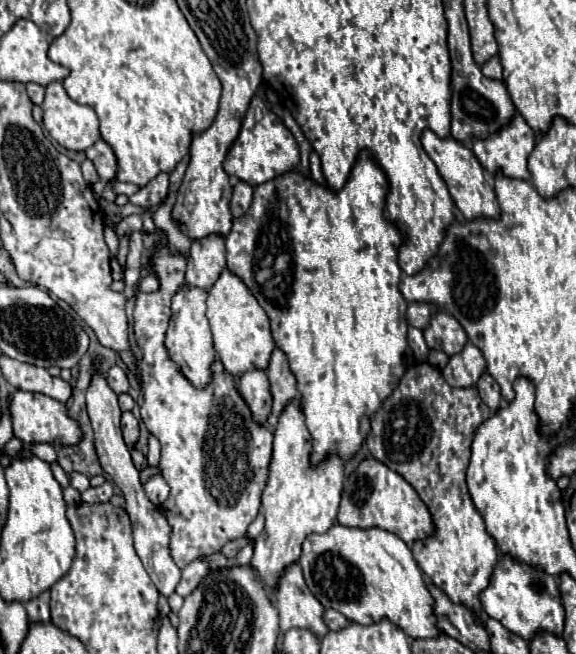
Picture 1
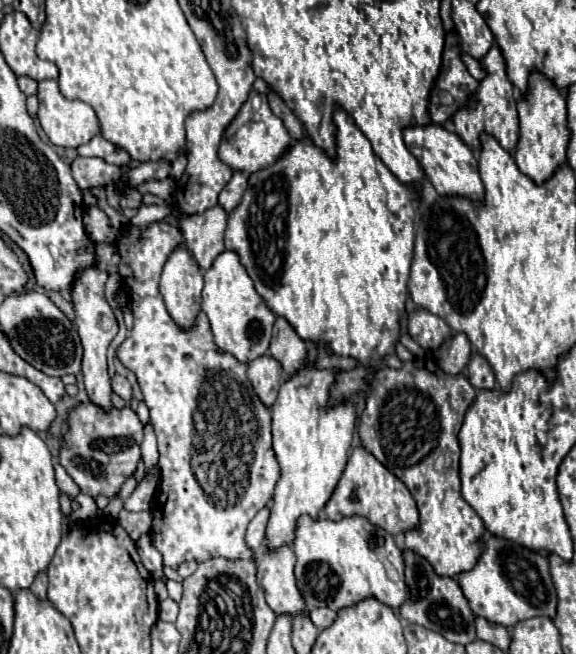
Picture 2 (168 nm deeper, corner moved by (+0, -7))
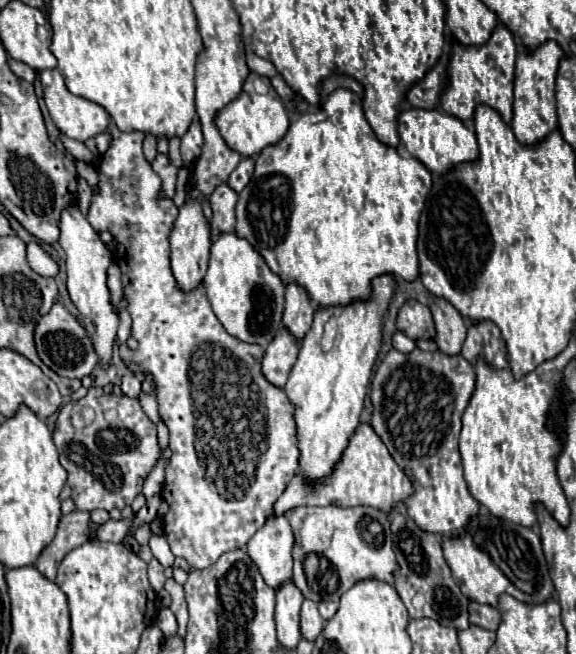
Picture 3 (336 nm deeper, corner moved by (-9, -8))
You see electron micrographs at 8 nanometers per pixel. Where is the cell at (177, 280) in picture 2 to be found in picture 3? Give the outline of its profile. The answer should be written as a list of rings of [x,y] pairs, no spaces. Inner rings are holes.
[[[187,198],[179,206],[179,216],[173,222],[173,230],[169,236],[171,242],[171,270],[181,290],[193,290],[203,282],[209,248],[211,248],[211,226],[209,220],[203,216],[203,204],[197,198]]]

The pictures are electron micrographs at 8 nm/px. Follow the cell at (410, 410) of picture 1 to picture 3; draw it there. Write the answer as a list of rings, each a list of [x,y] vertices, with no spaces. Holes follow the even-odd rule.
[[[415,348],[409,354],[389,350],[371,380],[371,426],[413,482],[413,494],[405,498],[407,514],[421,530],[441,536],[463,534],[465,524],[479,512],[479,502],[471,496],[463,478],[457,450],[461,414],[473,390],[473,366],[461,354],[447,356],[441,350],[425,352]]]

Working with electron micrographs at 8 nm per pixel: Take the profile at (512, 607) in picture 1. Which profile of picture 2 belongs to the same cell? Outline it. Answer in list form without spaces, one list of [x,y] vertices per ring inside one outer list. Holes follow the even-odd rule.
[[[486,531],[482,541],[482,555],[472,571],[460,573],[458,583],[478,617],[512,627],[516,621],[532,617],[556,617],[556,589],[550,577],[550,561],[542,553],[528,551],[512,541],[494,537]]]

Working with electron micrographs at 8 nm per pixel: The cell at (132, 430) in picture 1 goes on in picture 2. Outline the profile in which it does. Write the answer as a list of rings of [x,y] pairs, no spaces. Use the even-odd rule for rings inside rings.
[[[78,403],[68,415],[70,431],[60,449],[60,463],[78,483],[82,493],[92,497],[106,495],[112,499],[120,485],[136,471],[140,461],[140,443],[144,437],[142,423],[132,409],[112,409],[108,415],[92,409],[92,403]]]

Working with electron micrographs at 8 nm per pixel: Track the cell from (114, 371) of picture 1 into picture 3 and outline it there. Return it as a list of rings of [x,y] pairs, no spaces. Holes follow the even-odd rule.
[[[127,374],[127,376],[123,376],[121,390],[123,390],[125,396],[135,398],[135,396],[141,392],[141,382],[139,382],[139,378],[135,378],[135,374]]]

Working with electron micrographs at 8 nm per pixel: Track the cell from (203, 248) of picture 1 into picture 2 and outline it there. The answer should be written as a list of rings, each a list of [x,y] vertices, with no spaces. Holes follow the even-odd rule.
[[[220,205],[202,215],[178,217],[178,229],[184,237],[184,245],[188,245],[188,251],[196,257],[196,265],[204,271],[212,267],[212,261],[220,253],[224,253],[226,219],[228,215]]]

